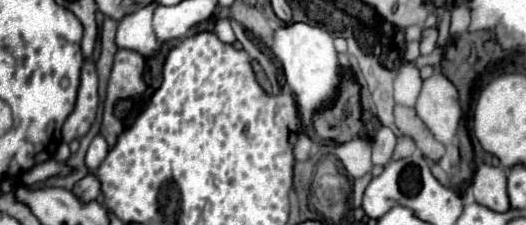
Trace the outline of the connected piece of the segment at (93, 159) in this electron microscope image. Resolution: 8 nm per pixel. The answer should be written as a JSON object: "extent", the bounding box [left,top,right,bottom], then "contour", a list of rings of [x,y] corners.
{"extent":[85,135,109,169],"contour":[[[97,135],[97,137],[91,141],[91,147],[89,147],[87,157],[85,157],[87,167],[89,167],[89,169],[99,167],[99,163],[107,157],[107,151],[109,151],[109,147],[107,147],[105,137],[103,137],[103,135]]]}

